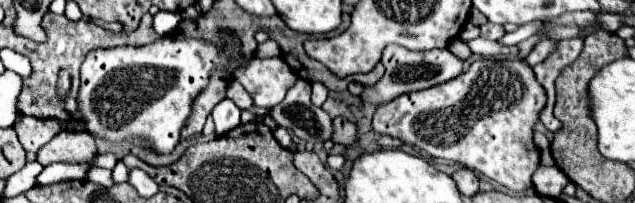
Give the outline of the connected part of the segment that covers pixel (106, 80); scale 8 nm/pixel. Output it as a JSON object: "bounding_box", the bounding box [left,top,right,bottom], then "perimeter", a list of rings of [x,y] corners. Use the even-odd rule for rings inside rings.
{"bounding_box":[78,31,240,153],"perimeter":[[[224,31],[222,37],[226,41],[226,49],[222,51],[202,39],[164,39],[144,47],[96,49],[88,53],[80,67],[82,87],[78,95],[78,107],[82,113],[82,123],[88,127],[90,133],[96,133],[98,137],[110,141],[128,141],[132,145],[138,145],[140,139],[150,139],[154,153],[172,153],[172,149],[180,141],[180,129],[190,115],[192,99],[208,85],[210,71],[216,67],[224,67],[230,61],[236,61],[236,57],[240,57],[238,39],[232,37],[232,33],[228,31]]]}

